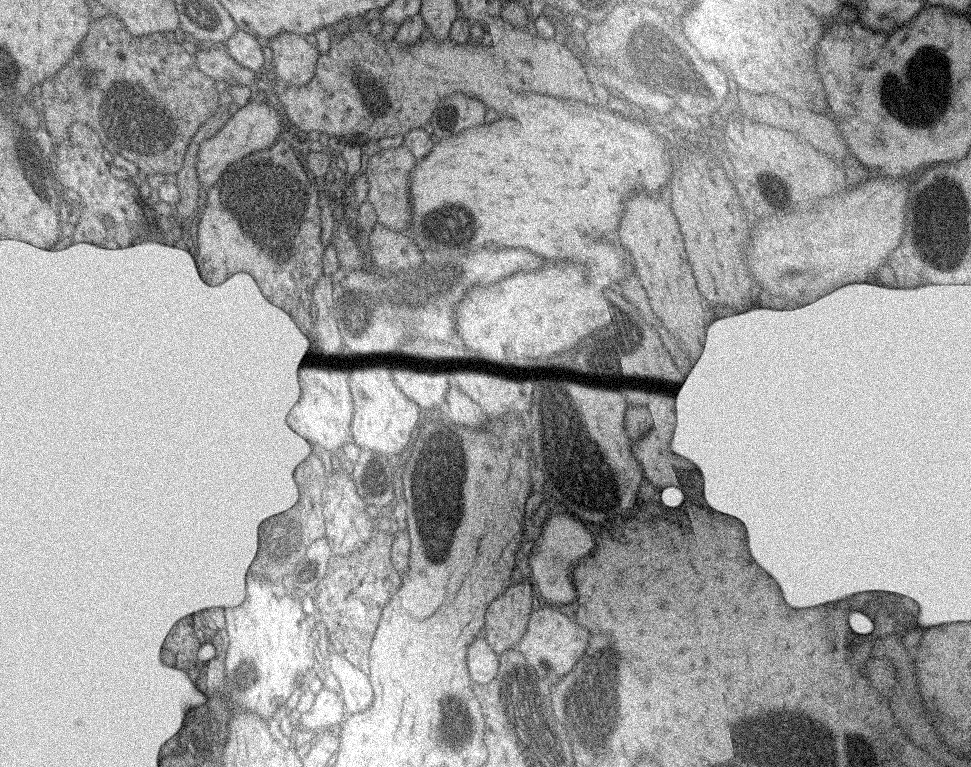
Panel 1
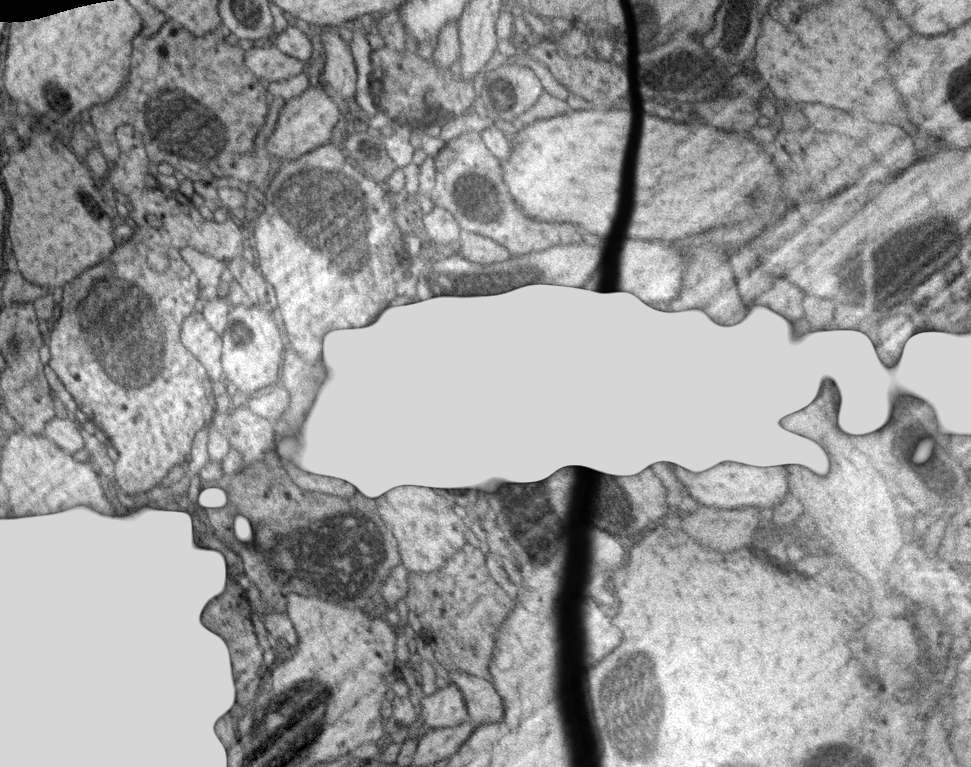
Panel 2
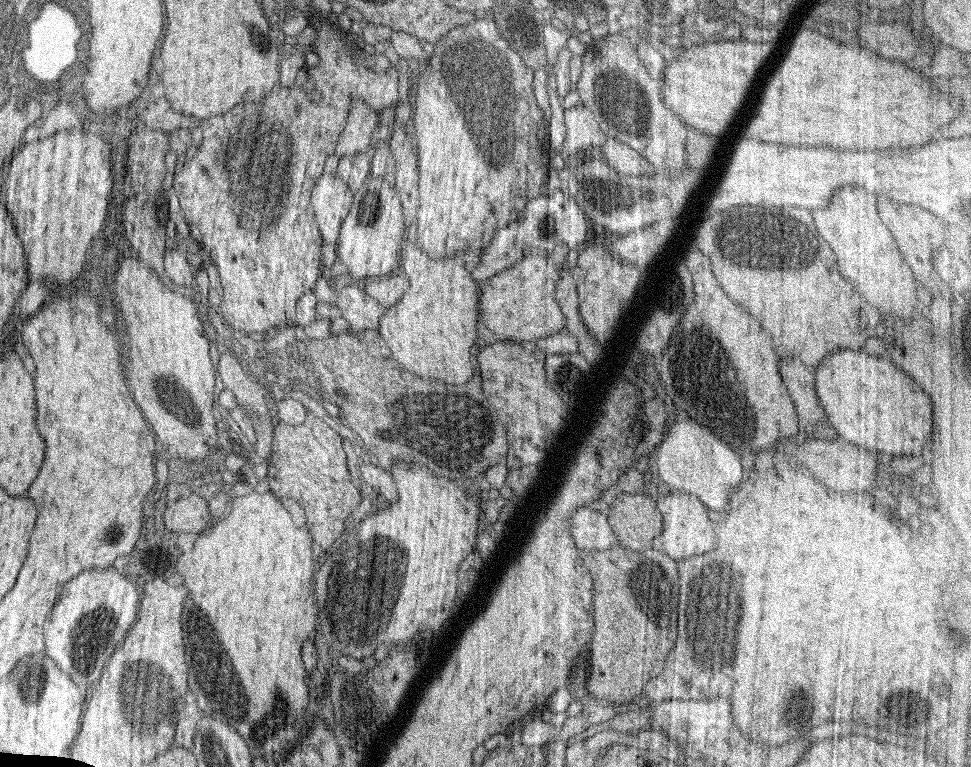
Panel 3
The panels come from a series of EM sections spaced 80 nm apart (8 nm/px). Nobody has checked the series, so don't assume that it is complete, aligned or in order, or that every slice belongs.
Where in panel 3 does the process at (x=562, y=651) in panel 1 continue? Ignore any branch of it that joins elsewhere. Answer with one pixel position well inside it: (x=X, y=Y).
(x=689, y=534)

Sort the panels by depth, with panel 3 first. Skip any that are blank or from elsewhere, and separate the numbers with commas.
3, 2, 1

